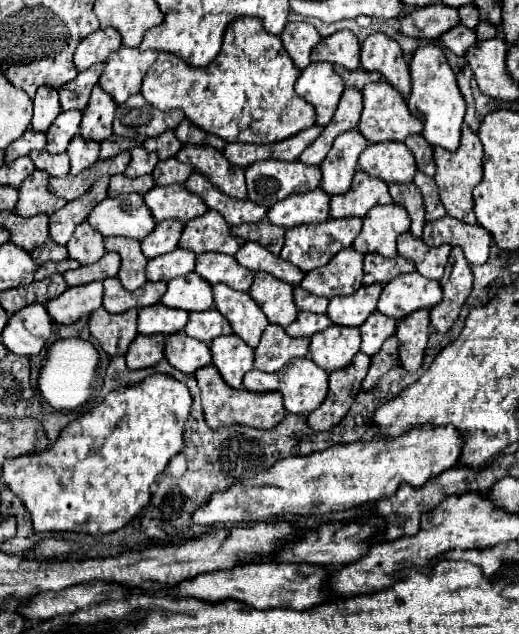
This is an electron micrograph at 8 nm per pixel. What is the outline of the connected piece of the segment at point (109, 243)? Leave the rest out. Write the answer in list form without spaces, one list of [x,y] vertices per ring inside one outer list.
[[[106,237],[104,239],[106,251],[116,251],[122,257],[122,267],[120,267],[120,281],[128,291],[140,289],[146,283],[146,263],[148,259],[144,257],[140,243],[132,241],[130,237]]]

